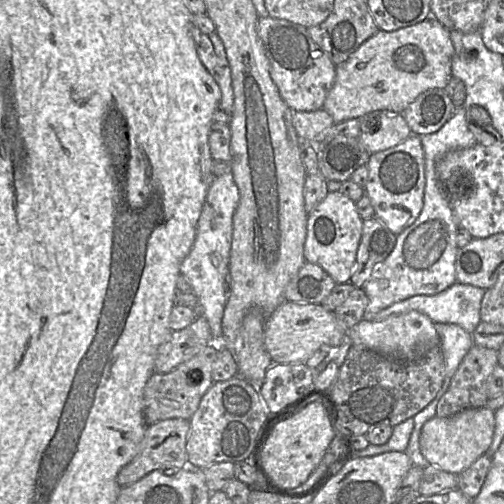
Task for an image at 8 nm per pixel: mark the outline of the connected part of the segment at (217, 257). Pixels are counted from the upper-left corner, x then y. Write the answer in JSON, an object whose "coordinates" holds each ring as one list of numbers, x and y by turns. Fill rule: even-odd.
{"coordinates":[[231,170,213,178,198,220,195,241,180,266,180,273,188,278,193,292,198,297,198,314,208,321,213,341,221,341,222,338,222,319,228,296,233,217,239,200,239,189]]}

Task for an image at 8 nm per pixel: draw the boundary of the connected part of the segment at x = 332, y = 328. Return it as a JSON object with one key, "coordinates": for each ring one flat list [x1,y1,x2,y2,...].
{"coordinates":[[284,301,264,323,264,345,273,364,305,364,322,345,339,347,347,340,347,331,333,311,321,304]]}

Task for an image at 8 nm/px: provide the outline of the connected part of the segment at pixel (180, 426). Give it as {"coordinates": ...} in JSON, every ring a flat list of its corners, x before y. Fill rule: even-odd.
{"coordinates":[[181,418,167,419,147,427,137,455,117,474,120,487,131,485,154,470,180,470,187,461,186,440,189,432,189,420]]}

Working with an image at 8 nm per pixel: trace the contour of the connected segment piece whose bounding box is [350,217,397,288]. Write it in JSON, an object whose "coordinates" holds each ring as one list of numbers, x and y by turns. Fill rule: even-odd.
{"coordinates":[[377,217,363,220,362,238,350,279,356,288,363,288,376,265,390,255,395,247,396,239,397,235]]}

